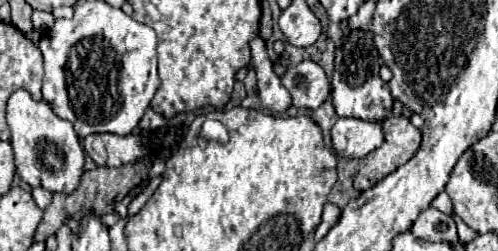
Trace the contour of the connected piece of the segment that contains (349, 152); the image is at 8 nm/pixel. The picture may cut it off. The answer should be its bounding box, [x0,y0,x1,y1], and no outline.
[331,118,383,158]

